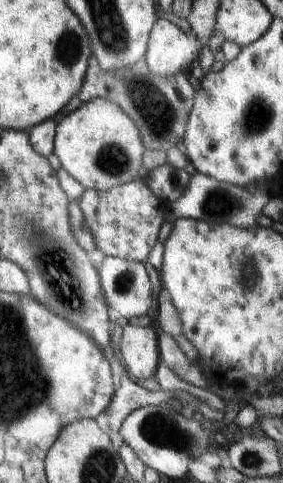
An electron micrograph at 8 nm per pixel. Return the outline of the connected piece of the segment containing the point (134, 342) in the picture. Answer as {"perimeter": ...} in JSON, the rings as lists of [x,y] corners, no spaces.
{"perimeter":[[[129,322],[123,326],[121,348],[124,362],[139,383],[155,387],[155,375],[161,363],[156,332],[151,326],[142,327]]]}

